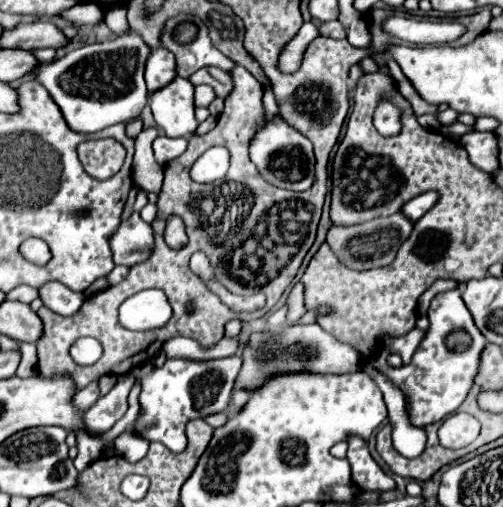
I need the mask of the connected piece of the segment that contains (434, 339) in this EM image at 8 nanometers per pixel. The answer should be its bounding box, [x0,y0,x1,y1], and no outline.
[372,289,486,427]

